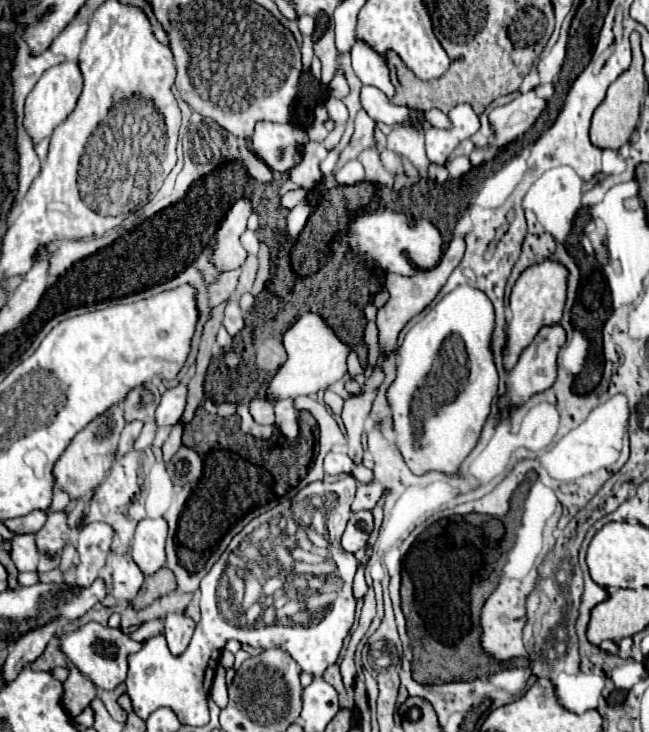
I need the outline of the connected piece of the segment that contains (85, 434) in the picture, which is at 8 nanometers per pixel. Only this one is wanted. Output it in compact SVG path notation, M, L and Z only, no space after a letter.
M112 406L110 410L106 410L104 414L100 414L98 418L94 418L84 430L80 430L70 446L62 452L62 456L58 458L58 462L54 464L54 486L68 492L70 498L86 498L90 496L98 484L104 480L104 476L108 474L112 460L114 460L114 452L118 446L118 438L120 432L124 428L124 418L122 418L122 408L120 406Z

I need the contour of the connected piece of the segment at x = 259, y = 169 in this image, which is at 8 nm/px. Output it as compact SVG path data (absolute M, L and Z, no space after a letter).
M240 142L240 154L242 154L242 162L244 162L248 174L254 180L258 180L258 182L272 182L272 170L254 152L250 152L244 142Z

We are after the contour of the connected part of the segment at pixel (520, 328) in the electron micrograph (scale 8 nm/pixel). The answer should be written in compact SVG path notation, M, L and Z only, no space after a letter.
M546 258L534 266L528 266L516 280L516 284L512 286L512 294L510 294L510 310L512 310L512 318L506 326L506 348L504 348L504 366L506 370L514 368L514 364L518 362L520 352L532 342L534 334L546 326L546 324L554 324L560 322L562 318L562 310L566 304L566 288L568 288L568 268L564 264L560 264L554 258Z

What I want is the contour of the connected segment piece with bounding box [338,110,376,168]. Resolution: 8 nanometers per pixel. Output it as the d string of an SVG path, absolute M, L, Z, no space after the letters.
M360 110L358 116L356 116L356 130L352 134L352 140L350 144L342 150L340 154L340 160L338 160L338 168L342 168L346 162L350 160L356 160L360 152L368 150L368 148L374 148L376 146L376 138L374 138L374 120L364 112Z

